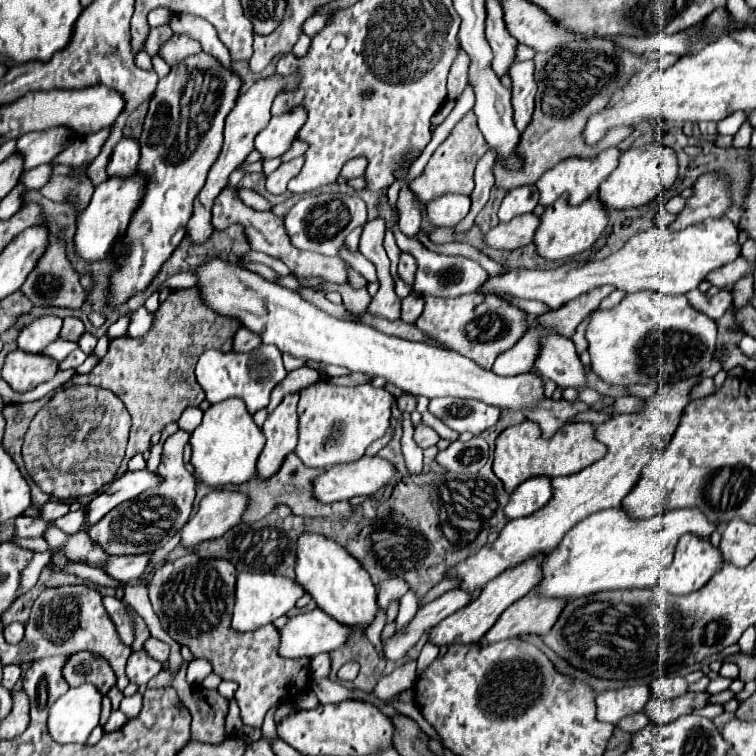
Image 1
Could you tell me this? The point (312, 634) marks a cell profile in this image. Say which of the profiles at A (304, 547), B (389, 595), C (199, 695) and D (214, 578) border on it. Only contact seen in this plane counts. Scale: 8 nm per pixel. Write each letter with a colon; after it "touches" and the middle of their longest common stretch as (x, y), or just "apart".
A: touches (336, 619)
B: apart
C: apart
D: touches (282, 655)

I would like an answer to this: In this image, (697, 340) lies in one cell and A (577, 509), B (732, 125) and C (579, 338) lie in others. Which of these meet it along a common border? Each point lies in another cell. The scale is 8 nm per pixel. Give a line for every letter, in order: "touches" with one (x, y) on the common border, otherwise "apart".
A: touches (688, 378)
B: apart
C: touches (585, 332)

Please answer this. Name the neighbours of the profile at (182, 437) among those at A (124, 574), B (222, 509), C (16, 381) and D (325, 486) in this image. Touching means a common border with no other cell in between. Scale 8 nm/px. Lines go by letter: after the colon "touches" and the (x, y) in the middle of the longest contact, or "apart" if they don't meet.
A: touches (128, 554)
B: touches (185, 523)
C: apart
D: apart

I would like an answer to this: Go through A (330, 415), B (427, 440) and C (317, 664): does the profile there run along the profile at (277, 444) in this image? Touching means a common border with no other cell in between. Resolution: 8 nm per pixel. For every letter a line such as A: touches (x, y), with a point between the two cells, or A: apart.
A: touches (297, 422)
B: apart
C: apart

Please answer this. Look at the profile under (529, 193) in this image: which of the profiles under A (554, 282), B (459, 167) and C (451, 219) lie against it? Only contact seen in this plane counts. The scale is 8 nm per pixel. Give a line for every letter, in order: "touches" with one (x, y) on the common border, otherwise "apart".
A: apart
B: apart
C: apart

